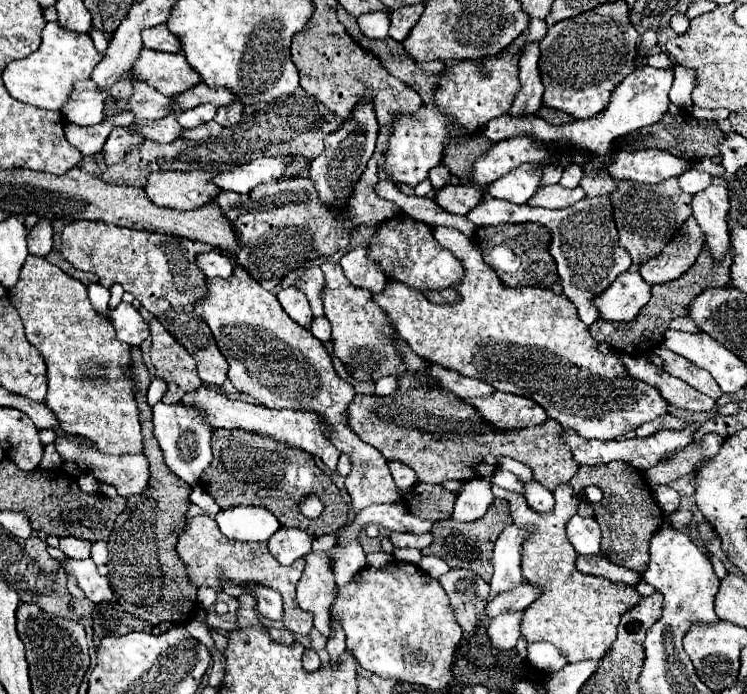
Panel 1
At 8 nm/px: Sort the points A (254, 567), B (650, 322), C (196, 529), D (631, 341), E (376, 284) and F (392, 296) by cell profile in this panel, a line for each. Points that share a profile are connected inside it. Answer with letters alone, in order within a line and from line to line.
A C
B D
E
F

